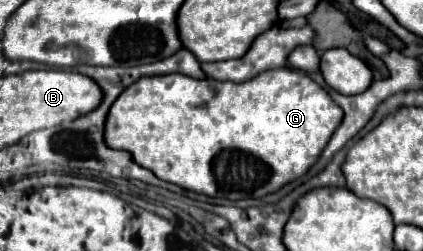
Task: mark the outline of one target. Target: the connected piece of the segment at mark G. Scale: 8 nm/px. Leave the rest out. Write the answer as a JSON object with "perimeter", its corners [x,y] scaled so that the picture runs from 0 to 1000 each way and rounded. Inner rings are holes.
{"perimeter":[[[629,279],[629,295],[567,335],[383,295],[331,311],[279,382],[251,470],[246,550],[251,582],[307,606],[317,645],[364,685],[378,717],[487,781],[572,797],[619,789],[723,693],[804,478],[809,438],[799,438],[799,414],[728,295],[704,279]]]}

